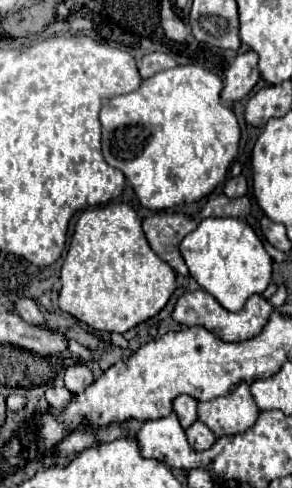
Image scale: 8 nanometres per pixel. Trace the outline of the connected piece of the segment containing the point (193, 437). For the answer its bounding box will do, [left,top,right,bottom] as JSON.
[187,421,217,451]

